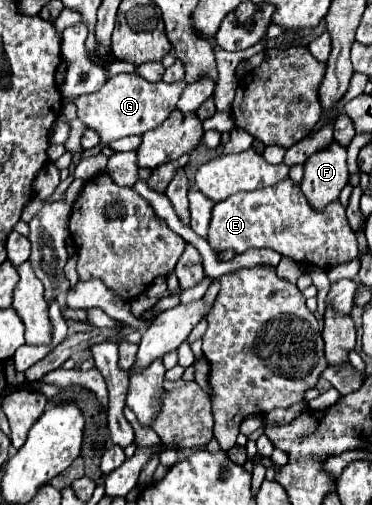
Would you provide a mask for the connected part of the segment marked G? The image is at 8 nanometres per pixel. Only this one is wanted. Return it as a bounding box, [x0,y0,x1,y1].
[75,74,185,144]

